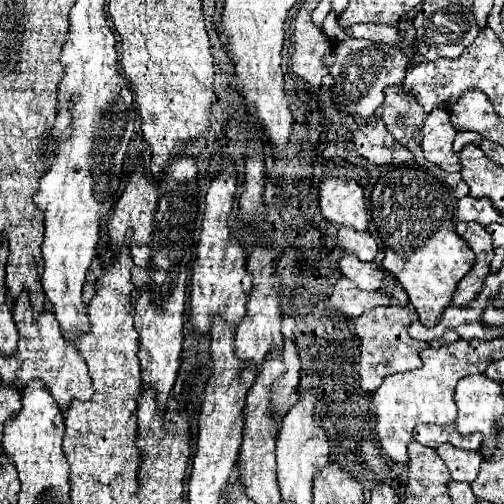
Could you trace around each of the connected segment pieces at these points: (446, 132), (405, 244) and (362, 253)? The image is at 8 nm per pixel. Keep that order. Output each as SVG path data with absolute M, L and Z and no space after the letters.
M434 108L422 128L422 152L424 158L446 172L460 172L460 156L452 150L456 130L450 116L442 108Z
M390 168L386 172L386 176L382 176L376 182L370 200L372 200L372 222L378 230L378 236L382 240L382 248L386 254L384 264L382 264L384 270L392 272L398 278L398 282L402 284L402 288L408 292L410 304L416 308L420 322L428 328L436 326L438 320L442 318L444 308L448 308L452 304L452 296L454 296L454 290L456 290L460 278L464 278L470 272L470 268L474 266L474 252L468 248L468 244L456 232L454 204L452 204L450 188L424 170Z
M342 226L338 230L338 244L346 252L354 252L354 254L358 254L358 258L362 258L366 262L372 262L380 249L379 242L372 234L358 232L350 226Z

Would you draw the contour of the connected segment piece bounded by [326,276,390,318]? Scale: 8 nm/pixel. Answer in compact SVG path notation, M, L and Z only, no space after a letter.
M340 278L336 282L336 288L332 292L332 296L326 302L326 308L330 310L340 310L352 318L362 316L364 312L372 310L374 306L388 306L390 298L384 292L364 292L360 290L352 280L348 278Z

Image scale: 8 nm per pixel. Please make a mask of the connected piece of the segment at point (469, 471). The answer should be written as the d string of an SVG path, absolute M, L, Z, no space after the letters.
M448 443L441 444L437 451L444 464L448 466L454 481L471 483L478 476L482 463L482 456L478 452L464 452Z

